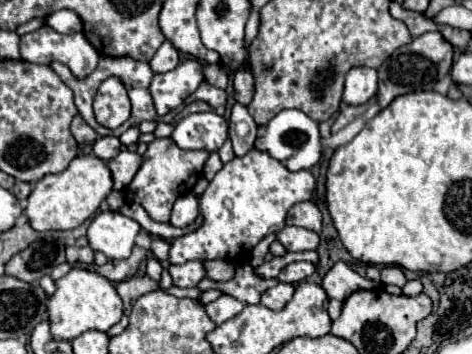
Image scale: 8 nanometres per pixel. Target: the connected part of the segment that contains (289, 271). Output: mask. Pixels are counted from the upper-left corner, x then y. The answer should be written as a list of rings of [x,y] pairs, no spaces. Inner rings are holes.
[[[299,261],[299,263],[291,263],[289,267],[285,267],[277,279],[283,283],[301,283],[301,281],[307,279],[313,271],[315,271],[315,265],[313,265],[313,263]]]

